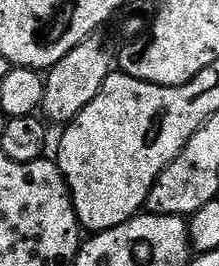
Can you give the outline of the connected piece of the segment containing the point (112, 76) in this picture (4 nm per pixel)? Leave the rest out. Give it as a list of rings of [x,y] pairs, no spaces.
[[[120,70],[110,71],[103,86],[79,115],[74,116],[69,128],[61,136],[55,163],[65,176],[69,195],[77,211],[77,220],[86,233],[106,232],[119,226],[129,217],[138,215],[137,203],[146,203],[143,188],[157,172],[161,160],[157,152],[177,152],[181,148],[181,115],[189,108],[189,96],[180,88],[168,88],[139,78],[131,78]]]

